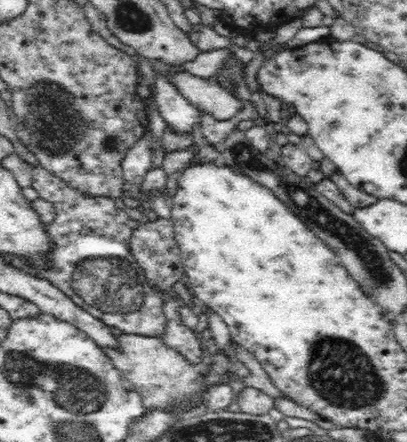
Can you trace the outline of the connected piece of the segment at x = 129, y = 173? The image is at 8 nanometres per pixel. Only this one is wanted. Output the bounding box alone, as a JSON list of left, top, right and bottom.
[121,128,153,194]

